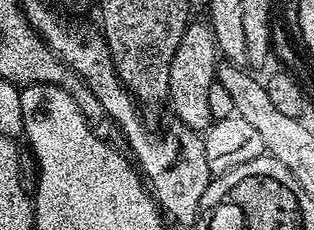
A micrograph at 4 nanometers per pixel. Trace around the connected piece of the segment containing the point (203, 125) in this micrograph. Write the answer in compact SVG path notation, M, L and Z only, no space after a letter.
M190 22L189 28L179 41L179 49L175 49L175 58L171 61L171 81L169 82L168 106L173 106L176 122L187 125L198 133L204 133L214 122L210 106L207 105L208 93L215 81L219 52L215 33L208 22Z

